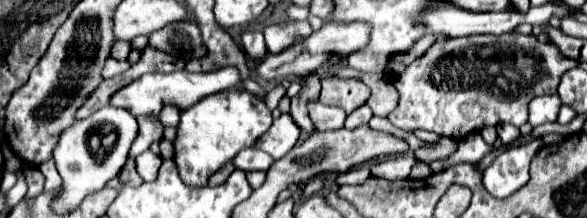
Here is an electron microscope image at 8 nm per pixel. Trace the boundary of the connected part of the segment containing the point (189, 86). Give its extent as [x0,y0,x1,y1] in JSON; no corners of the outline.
[109,68,241,116]

